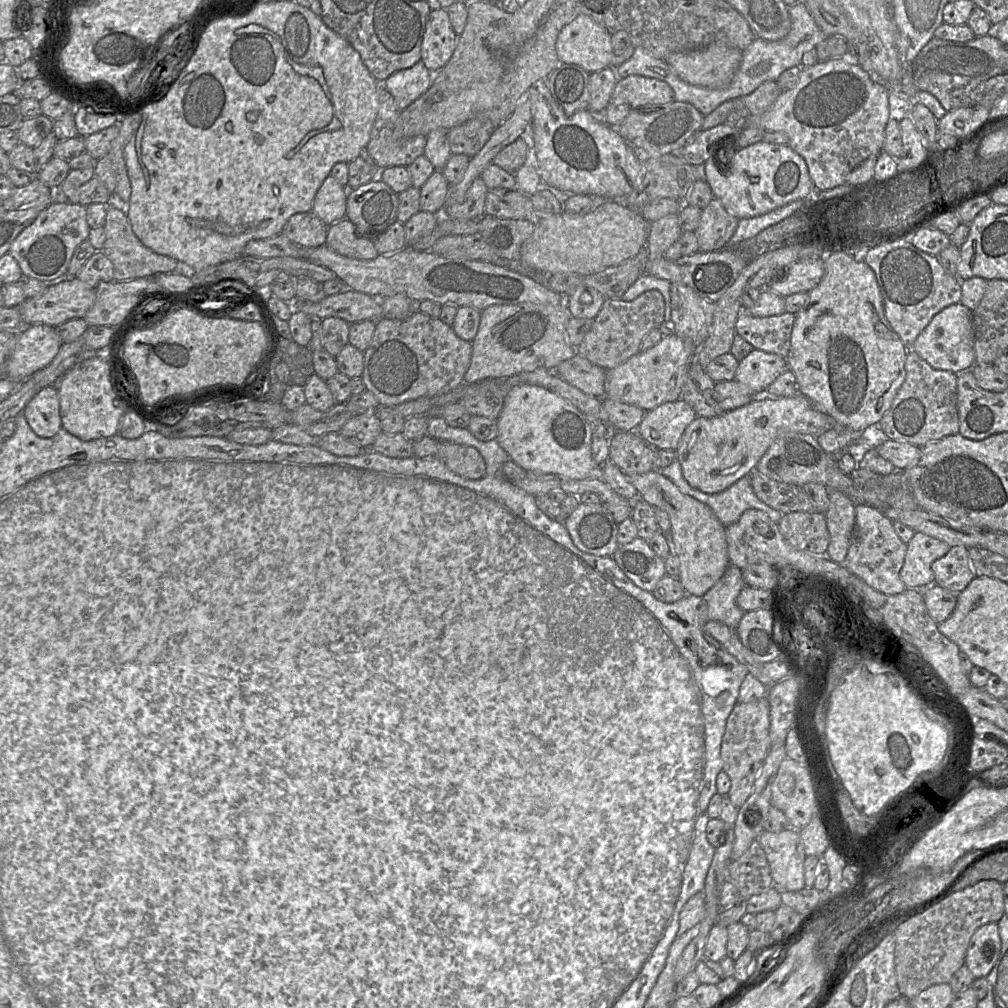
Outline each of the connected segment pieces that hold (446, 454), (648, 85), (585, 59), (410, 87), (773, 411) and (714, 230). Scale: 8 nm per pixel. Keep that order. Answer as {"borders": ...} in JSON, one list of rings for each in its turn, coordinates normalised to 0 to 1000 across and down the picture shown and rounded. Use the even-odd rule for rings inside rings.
{"borders":[[[[437,437],[435,438],[435,453],[444,465],[463,475],[476,475],[482,468],[480,454],[468,442]]],[[[624,74],[613,78],[606,101],[621,102],[626,108],[643,104],[662,104],[669,99],[667,87],[659,80],[636,74]]],[[[573,13],[552,41],[556,63],[575,65],[585,73],[607,64],[606,33],[585,16]]],[[[417,60],[404,68],[388,73],[377,82],[389,94],[396,109],[401,109],[426,87],[431,72]]],[[[795,391],[788,394],[749,392],[742,401],[712,413],[690,413],[675,436],[671,454],[685,482],[700,489],[711,489],[746,469],[773,431],[792,429],[811,433],[828,422],[822,412],[811,407]]],[[[709,195],[696,208],[692,225],[688,229],[693,248],[715,248],[728,232],[733,217],[724,212]]]]}

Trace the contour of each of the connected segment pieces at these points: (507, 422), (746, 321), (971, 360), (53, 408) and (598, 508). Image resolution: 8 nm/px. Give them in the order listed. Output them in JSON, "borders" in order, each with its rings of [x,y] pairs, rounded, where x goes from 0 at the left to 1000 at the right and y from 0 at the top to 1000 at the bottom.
{"borders":[[[[517,380],[504,388],[493,416],[492,437],[522,468],[553,470],[571,476],[596,474],[596,462],[587,453],[587,428],[580,412],[563,397],[537,383]]],[[[737,308],[732,313],[729,328],[749,346],[780,355],[785,341],[789,312],[750,314]]],[[[953,300],[941,303],[925,315],[903,346],[930,367],[950,371],[963,366],[967,361],[964,310]]],[[[54,382],[41,386],[25,403],[23,412],[41,435],[51,435],[62,425],[60,395]]],[[[575,498],[560,516],[569,540],[576,547],[592,552],[608,552],[612,546],[613,523],[608,511],[598,501]]]]}

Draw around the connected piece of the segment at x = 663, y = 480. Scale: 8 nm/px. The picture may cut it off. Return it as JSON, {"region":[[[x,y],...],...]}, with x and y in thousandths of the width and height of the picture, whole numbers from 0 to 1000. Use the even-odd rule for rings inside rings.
{"region":[[[653,465],[622,473],[633,486],[636,495],[664,510],[666,524],[661,531],[665,536],[667,547],[674,555],[674,575],[683,589],[698,590],[714,575],[724,561],[720,522],[714,518],[703,502],[676,488]]]}

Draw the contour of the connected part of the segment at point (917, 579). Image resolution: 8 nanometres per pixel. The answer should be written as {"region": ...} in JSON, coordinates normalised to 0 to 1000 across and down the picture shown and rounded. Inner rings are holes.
{"region":[[[908,528],[900,540],[900,549],[893,572],[900,583],[922,583],[928,578],[925,559],[936,553],[942,542],[915,528]]]}

